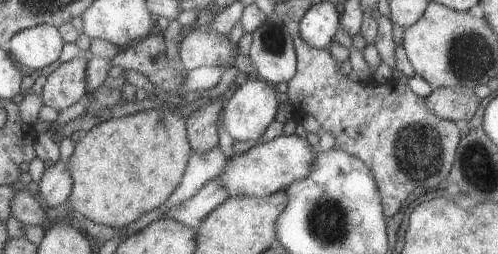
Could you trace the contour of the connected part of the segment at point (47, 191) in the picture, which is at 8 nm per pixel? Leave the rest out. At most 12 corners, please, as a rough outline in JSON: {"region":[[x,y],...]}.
{"region":[[70,161],[47,164],[39,185],[48,206],[68,205]]}

